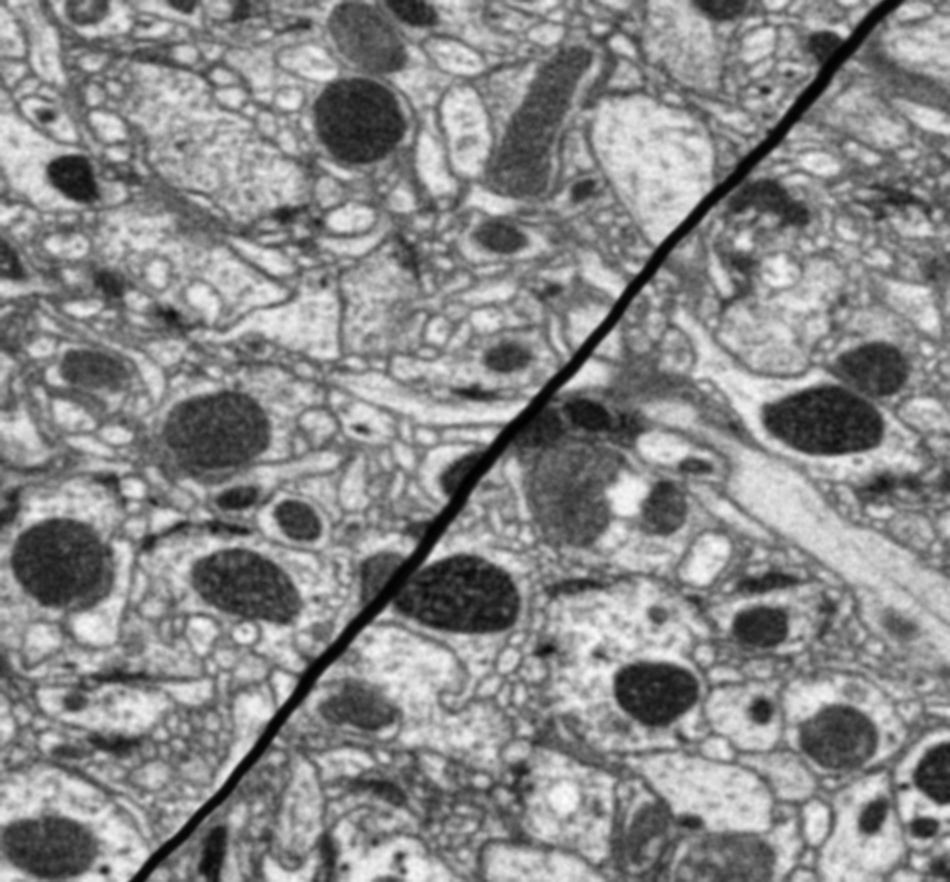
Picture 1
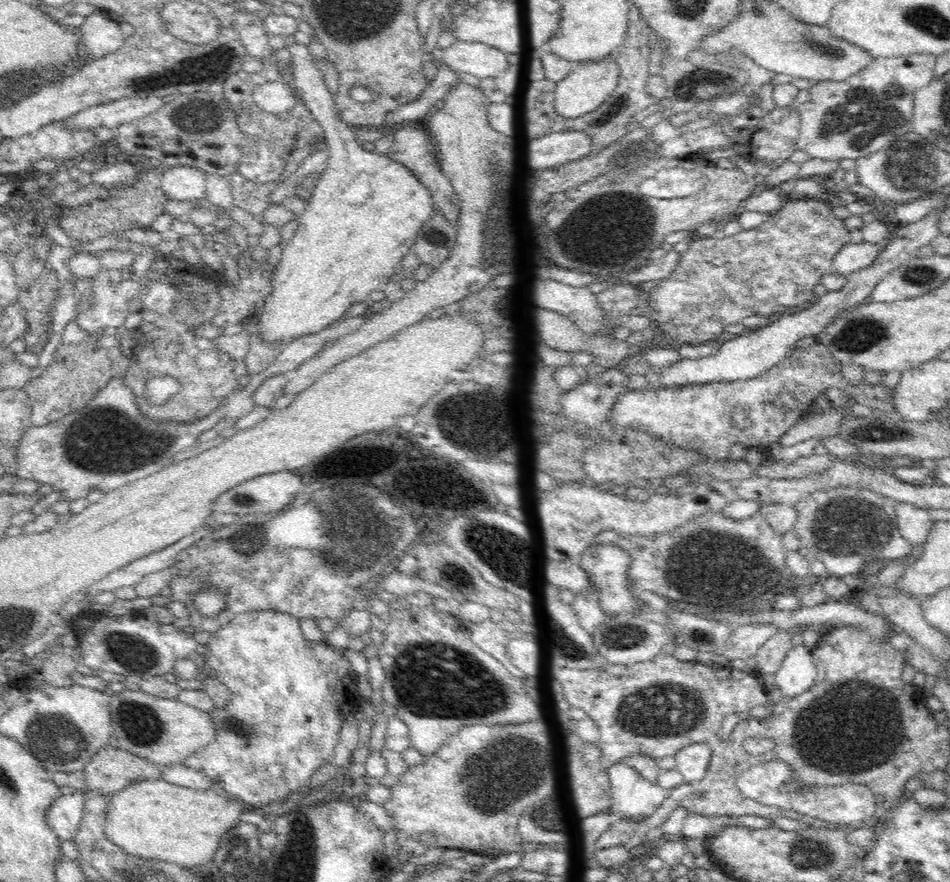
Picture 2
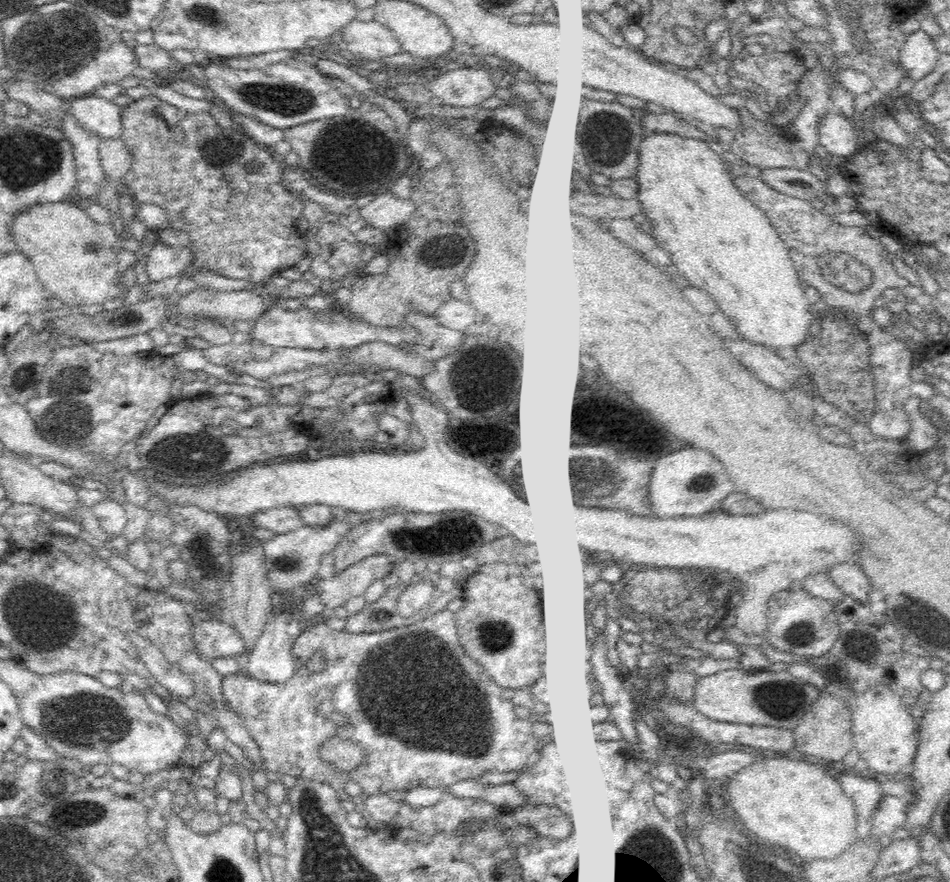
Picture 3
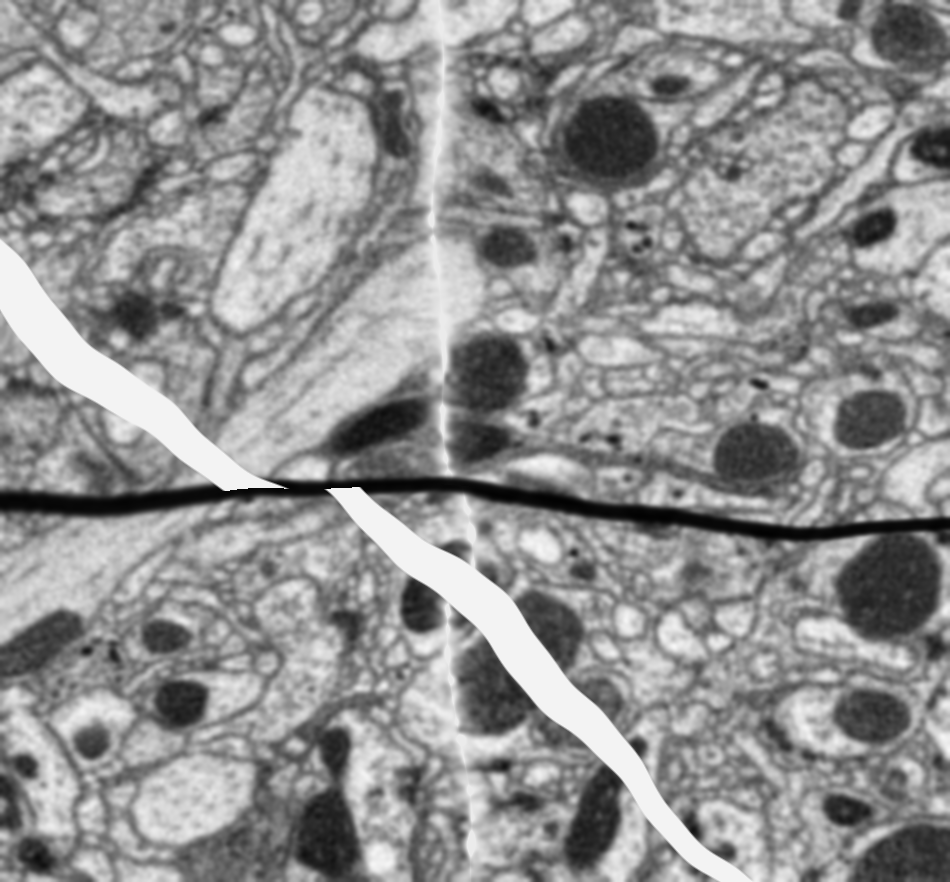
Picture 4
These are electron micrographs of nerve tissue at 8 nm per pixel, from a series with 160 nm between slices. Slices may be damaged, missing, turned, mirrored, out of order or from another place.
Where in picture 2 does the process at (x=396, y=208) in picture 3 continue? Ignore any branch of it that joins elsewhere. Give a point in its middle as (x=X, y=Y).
(x=574, y=301)

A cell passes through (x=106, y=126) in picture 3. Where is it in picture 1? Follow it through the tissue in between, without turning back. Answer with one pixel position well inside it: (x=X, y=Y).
(x=110, y=127)

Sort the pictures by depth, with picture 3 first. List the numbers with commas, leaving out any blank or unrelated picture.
3, 4, 2, 1

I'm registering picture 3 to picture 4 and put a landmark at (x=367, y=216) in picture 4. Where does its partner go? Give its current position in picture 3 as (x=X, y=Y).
(x=636, y=224)

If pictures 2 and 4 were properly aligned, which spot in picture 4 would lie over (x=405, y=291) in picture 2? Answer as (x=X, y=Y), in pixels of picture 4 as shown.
(x=391, y=225)

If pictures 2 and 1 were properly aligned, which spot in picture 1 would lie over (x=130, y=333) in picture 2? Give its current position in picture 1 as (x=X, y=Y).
(x=846, y=309)

